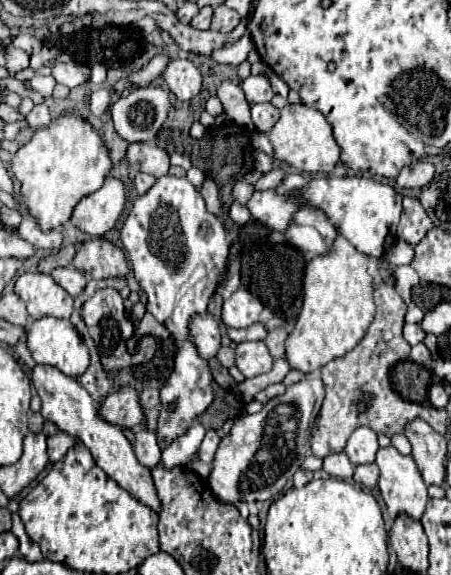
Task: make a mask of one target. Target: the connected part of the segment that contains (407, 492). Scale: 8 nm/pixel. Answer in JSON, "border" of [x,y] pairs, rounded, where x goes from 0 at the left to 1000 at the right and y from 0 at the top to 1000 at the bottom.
{"border":[[[871,776],[863,779],[840,779],[836,786],[836,810],[845,817],[840,828],[840,852],[845,863],[858,877],[858,890],[867,901],[880,901],[885,894],[898,894],[916,904],[929,904],[942,890],[942,877],[947,877],[947,842],[933,835],[933,824],[925,817],[925,807],[911,793],[894,793],[885,790]]]}

